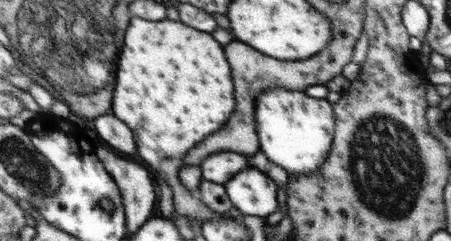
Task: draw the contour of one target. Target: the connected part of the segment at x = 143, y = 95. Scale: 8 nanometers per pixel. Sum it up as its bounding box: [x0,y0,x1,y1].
[115,17,237,222]

